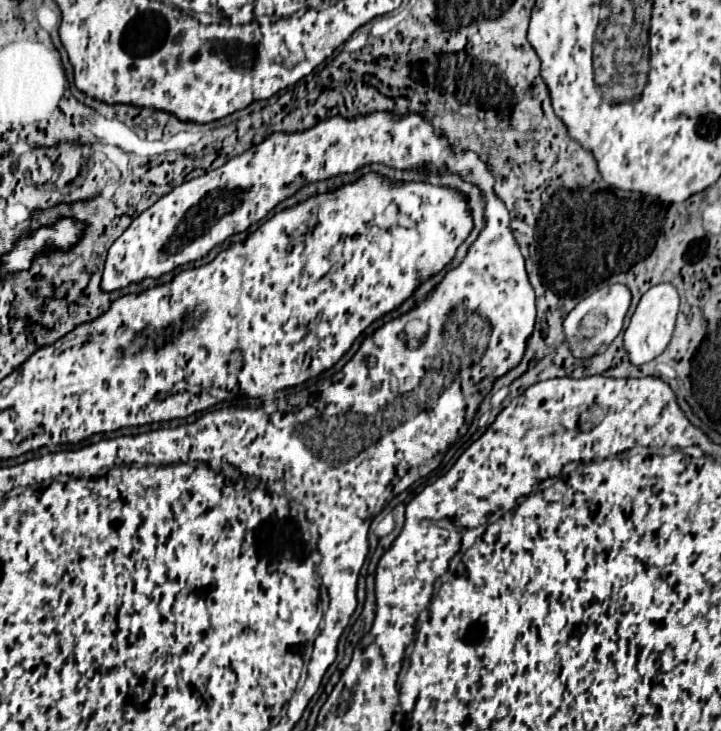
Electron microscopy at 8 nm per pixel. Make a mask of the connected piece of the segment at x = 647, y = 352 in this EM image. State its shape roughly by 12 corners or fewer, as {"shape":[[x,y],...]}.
{"shape":[[658,284],[642,296],[624,334],[632,364],[664,352],[678,290]]}

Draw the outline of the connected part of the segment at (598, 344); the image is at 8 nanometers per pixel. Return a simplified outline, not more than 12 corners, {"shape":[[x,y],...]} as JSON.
{"shape":[[604,286],[568,314],[576,358],[606,350],[624,326],[632,292]]}

